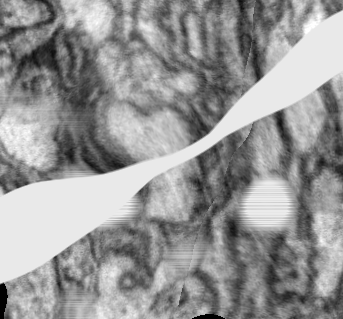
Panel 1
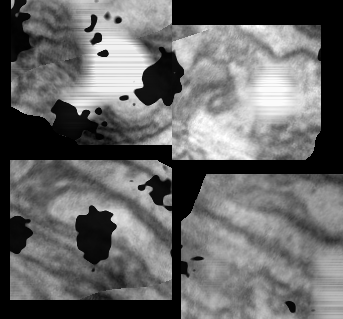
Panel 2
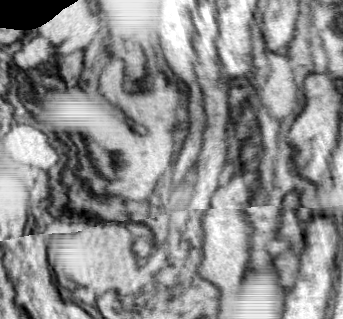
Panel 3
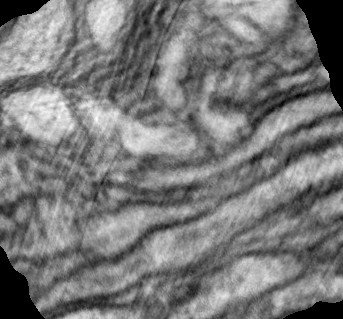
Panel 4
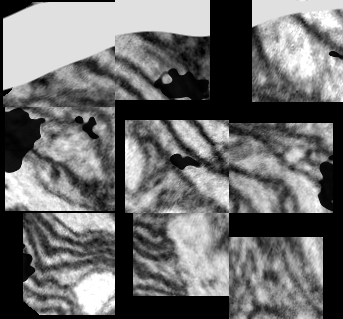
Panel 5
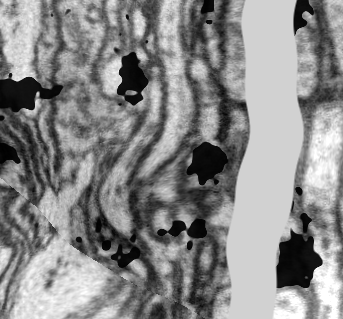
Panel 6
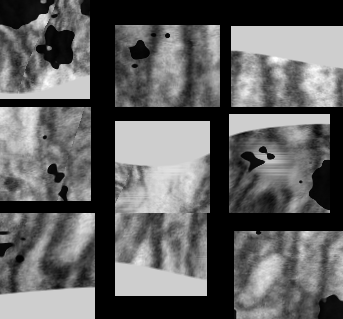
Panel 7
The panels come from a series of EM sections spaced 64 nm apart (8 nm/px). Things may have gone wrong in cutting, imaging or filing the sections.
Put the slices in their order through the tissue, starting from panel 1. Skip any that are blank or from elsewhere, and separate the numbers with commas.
1, 2, 3, 4, 5, 6, 7

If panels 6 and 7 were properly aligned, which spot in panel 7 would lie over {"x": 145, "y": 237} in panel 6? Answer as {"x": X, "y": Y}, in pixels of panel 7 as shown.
{"x": 317, "y": 144}

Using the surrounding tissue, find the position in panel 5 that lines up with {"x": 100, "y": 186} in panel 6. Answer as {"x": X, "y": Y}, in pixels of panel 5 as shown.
{"x": 209, "y": 211}

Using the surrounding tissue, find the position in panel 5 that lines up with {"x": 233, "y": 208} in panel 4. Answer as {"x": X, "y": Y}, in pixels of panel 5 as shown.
{"x": 212, "y": 130}

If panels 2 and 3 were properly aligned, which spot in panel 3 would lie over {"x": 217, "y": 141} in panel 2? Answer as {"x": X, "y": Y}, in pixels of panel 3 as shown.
{"x": 101, "y": 263}

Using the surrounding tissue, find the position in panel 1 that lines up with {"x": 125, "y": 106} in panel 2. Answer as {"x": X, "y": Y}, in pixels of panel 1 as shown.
{"x": 4, "y": 139}

